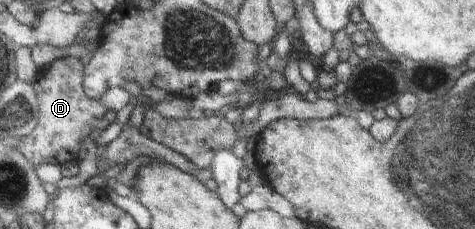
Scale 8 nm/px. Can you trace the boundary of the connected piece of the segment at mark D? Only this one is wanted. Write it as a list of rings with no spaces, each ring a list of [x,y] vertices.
[[[75,57],[58,58],[37,70],[32,86],[39,101],[40,122],[36,126],[38,136],[34,136],[38,142],[36,150],[28,154],[34,168],[44,163],[62,166],[75,161],[78,164],[82,140],[94,130],[96,120],[104,118],[106,107],[99,99],[88,99],[84,94],[84,71],[84,64]]]

